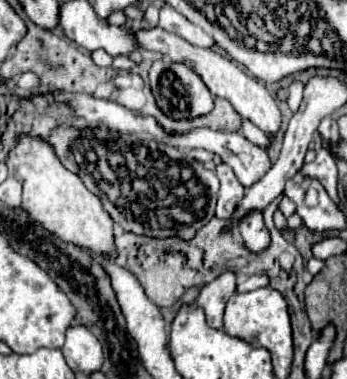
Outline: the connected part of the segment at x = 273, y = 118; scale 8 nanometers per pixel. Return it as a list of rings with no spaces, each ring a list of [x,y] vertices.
[[[152,28],[152,30],[138,30],[136,32],[138,44],[140,48],[152,50],[152,52],[160,52],[162,56],[168,56],[172,62],[180,62],[186,64],[188,68],[192,68],[208,86],[208,90],[212,92],[212,96],[224,98],[228,100],[236,112],[244,118],[248,118],[252,124],[256,124],[260,130],[264,130],[266,134],[276,134],[280,128],[280,110],[278,104],[274,100],[274,96],[270,96],[270,92],[266,90],[266,86],[254,78],[248,78],[238,66],[236,62],[232,62],[230,58],[214,52],[214,50],[206,50],[206,48],[198,48],[192,46],[190,42],[182,40],[176,34],[170,34],[162,28]]]

